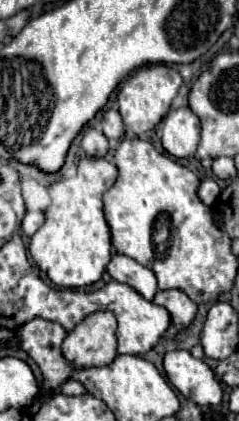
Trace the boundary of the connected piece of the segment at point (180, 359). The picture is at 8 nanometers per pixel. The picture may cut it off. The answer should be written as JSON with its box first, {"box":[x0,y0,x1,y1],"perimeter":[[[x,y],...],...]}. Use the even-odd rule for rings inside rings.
{"box":[163,351,223,405],"perimeter":[[[171,351],[163,359],[165,373],[171,385],[197,405],[219,405],[223,399],[221,383],[217,381],[213,369],[195,359],[189,351]]]}

